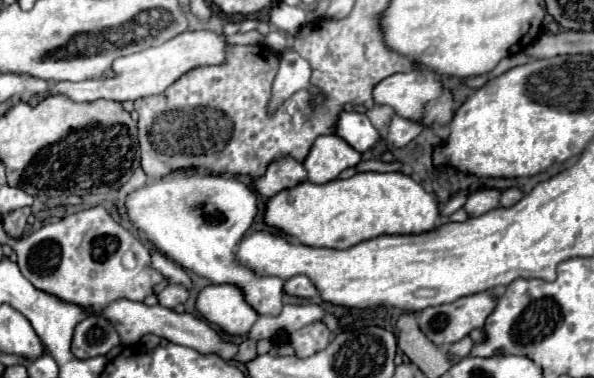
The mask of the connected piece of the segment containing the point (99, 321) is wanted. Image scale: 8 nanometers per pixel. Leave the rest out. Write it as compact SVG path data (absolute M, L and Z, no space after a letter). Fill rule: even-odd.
M85 318L77 324L71 350L75 358L85 360L99 354L107 354L113 346L119 344L119 334L105 318Z

